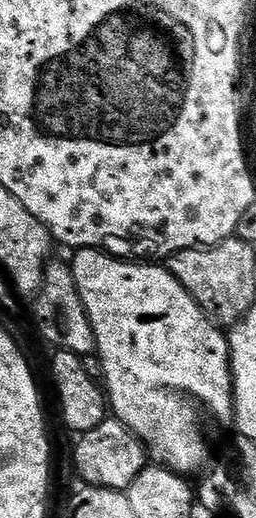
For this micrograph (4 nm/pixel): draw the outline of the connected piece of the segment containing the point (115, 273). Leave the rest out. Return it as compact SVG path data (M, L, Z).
M79 248L72 253L72 256L73 256L73 260L71 259L72 274L77 282L77 289L79 290L79 294L81 295L81 301L83 302L85 309L89 314L89 320L92 322L93 329L95 330L97 338L96 355L98 357L101 356L101 368L103 371L105 371L105 380L103 379L103 388L104 391L107 393L107 404L108 407L111 409L112 415L116 417L116 419L122 420L122 422L125 423L125 425L127 425L127 427L131 431L133 431L134 434L141 437L142 441L145 441L148 444L148 447L152 449L152 451L154 448L154 450L157 451L158 458L161 459L158 461L164 462L166 465L168 465L168 467L172 468L173 471L175 472L180 472L182 474L190 474L189 472L195 471L196 468L199 467L200 464L204 462L205 455L207 455L209 452L209 444L207 441L205 441L205 439L207 439L209 436L208 428L215 427L217 423L232 425L235 420L235 405L233 402L233 373L231 371L229 341L227 339L226 333L222 331L222 329L218 327L218 325L214 324L213 321L210 320L208 316L206 316L205 311L203 311L203 309L201 309L201 307L199 307L197 303L191 298L191 294L189 293L189 291L186 290L186 288L181 283L179 283L178 280L174 278L173 275L171 275L168 267L161 265L160 268L160 266L157 265L160 263L157 262L126 262L124 259L109 255L108 252L100 248Z

